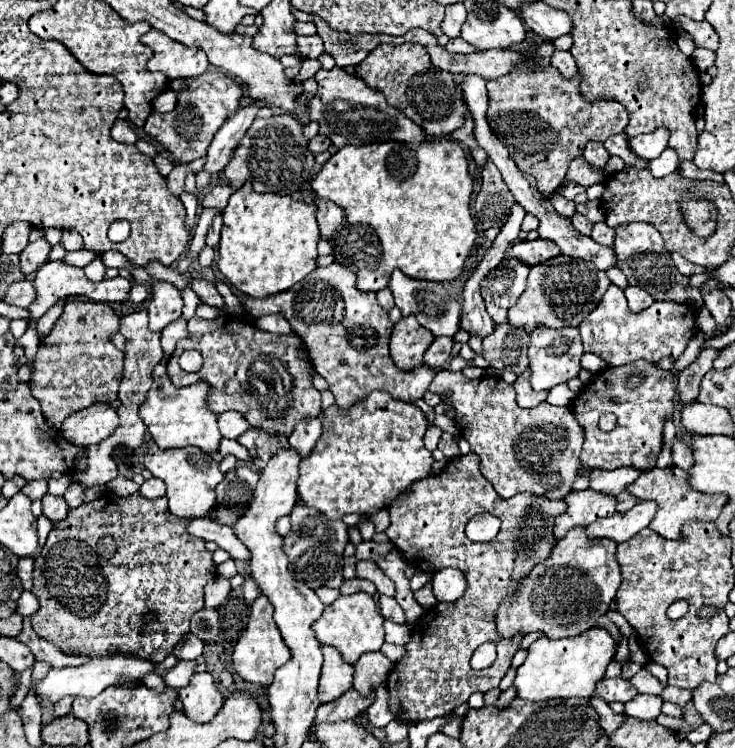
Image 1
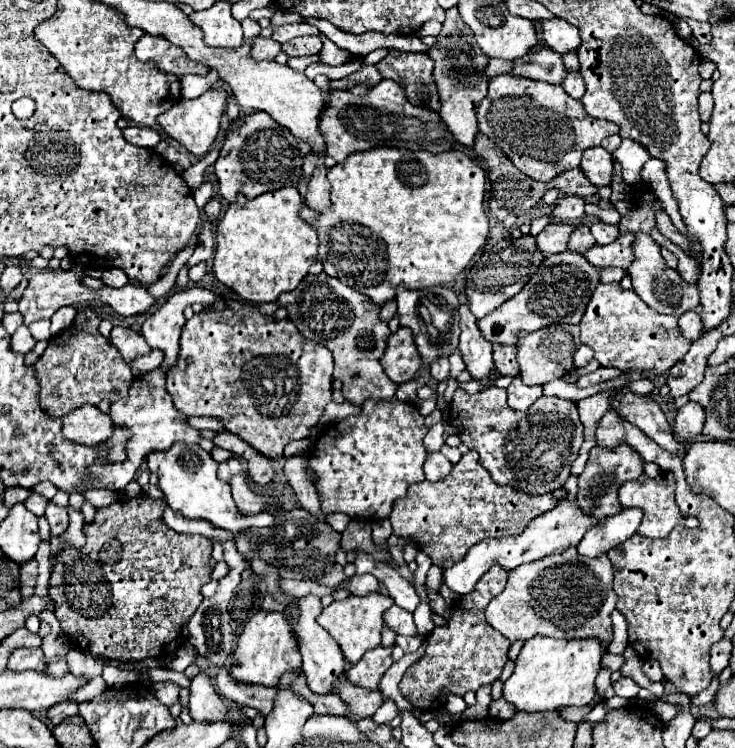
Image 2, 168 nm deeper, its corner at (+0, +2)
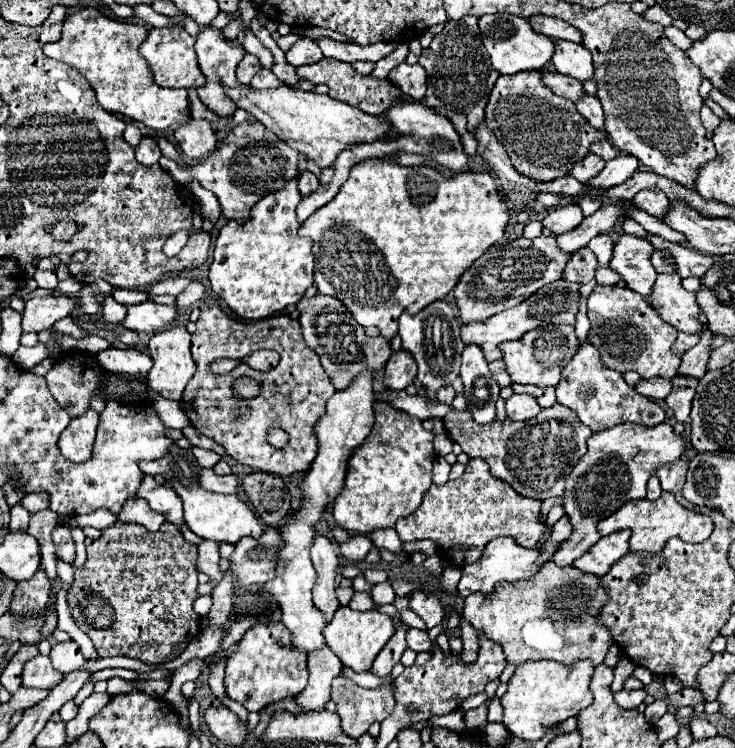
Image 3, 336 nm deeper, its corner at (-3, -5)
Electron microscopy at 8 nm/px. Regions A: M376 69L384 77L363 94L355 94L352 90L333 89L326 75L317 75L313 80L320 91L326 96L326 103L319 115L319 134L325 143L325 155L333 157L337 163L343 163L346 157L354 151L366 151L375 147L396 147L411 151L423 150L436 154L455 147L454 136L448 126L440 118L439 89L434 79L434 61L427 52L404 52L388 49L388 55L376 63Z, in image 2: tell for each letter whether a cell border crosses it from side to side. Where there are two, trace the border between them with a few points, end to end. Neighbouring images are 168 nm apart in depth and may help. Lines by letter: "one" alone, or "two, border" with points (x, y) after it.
A: two, border (384, 78), (393, 80), (403, 91), (403, 95), (410, 103), (438, 113)

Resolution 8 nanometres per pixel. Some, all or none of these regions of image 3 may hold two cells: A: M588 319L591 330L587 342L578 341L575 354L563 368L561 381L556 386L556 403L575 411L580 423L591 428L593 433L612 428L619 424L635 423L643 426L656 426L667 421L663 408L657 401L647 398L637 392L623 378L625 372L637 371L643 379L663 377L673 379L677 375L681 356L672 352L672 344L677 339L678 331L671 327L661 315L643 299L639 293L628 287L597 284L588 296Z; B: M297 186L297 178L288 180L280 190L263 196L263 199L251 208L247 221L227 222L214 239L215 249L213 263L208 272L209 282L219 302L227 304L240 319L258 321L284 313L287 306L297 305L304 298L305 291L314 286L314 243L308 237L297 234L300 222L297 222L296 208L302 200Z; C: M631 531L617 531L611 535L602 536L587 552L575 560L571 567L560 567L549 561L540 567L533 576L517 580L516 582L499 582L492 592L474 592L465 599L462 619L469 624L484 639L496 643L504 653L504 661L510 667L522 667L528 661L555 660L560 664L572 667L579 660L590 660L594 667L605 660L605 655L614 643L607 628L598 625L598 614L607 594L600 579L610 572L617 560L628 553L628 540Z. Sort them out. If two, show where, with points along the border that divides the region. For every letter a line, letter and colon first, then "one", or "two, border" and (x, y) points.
A: two, border (587, 341), (595, 348), (600, 359), (608, 367), (622, 374)
B: one
C: two, border (573, 566), (586, 572), (599, 579)

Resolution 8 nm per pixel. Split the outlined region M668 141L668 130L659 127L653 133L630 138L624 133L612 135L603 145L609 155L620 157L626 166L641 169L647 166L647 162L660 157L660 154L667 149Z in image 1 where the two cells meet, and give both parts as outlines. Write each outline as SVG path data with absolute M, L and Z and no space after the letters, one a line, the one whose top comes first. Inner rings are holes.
M659 127L659 129L653 131L653 133L645 133L630 137L629 148L631 148L631 151L633 151L638 158L645 160L645 162L651 162L660 157L660 154L667 149L668 141L668 130Z
M624 133L610 136L603 145L609 155L620 157L626 166L632 166L635 169L641 169L647 166L645 160L638 158L631 151L631 148L629 148L629 137Z

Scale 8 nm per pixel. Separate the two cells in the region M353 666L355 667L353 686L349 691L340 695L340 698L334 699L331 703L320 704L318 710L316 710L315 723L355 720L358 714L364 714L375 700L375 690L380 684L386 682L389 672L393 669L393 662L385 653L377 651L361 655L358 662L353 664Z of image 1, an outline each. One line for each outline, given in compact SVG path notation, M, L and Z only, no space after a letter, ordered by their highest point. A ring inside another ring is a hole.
M381 651L365 653L361 655L355 667L353 687L360 695L368 695L386 682L393 662Z
M355 687L334 699L331 703L320 704L316 710L315 723L333 723L355 720L358 714L364 714L375 700L375 692L360 695Z

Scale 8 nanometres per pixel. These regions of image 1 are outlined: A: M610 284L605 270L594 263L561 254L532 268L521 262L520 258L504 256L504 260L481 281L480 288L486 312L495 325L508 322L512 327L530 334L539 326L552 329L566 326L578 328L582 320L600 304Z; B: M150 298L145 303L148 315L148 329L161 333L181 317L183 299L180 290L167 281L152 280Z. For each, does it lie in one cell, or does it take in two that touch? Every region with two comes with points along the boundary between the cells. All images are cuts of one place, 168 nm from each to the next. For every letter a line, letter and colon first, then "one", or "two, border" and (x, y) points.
A: two, border (530, 268), (523, 291), (507, 310), (507, 321)
B: one

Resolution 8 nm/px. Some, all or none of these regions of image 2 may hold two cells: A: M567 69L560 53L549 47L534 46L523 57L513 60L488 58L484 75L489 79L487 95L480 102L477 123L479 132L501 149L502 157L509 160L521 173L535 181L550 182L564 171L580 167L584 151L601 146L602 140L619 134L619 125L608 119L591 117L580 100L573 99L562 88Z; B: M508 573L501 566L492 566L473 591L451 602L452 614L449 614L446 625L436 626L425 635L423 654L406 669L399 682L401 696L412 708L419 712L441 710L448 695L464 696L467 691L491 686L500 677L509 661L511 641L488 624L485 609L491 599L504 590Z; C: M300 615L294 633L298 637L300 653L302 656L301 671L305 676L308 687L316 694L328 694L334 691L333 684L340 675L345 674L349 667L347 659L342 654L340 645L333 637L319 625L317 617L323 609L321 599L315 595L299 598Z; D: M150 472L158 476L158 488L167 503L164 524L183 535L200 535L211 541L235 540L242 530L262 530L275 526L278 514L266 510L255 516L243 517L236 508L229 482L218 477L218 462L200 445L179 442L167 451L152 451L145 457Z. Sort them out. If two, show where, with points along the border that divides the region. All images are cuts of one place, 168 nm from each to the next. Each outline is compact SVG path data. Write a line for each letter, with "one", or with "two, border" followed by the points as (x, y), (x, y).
A: two, border (489, 80), (494, 76), (507, 74), (560, 84)
B: one
C: one
D: two, border (167, 507), (179, 511), (192, 519), (204, 518), (220, 528), (231, 531), (235, 535)

